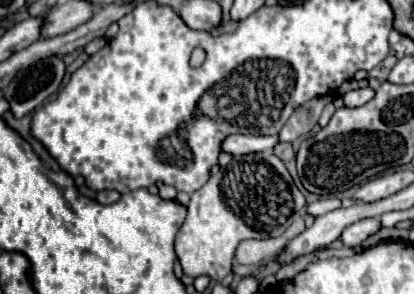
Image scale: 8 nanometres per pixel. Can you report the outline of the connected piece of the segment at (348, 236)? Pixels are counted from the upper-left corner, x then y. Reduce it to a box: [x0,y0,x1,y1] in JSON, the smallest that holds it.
[342,218,382,246]

